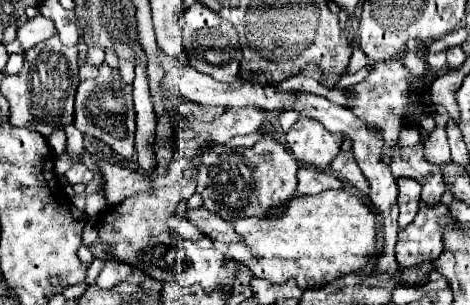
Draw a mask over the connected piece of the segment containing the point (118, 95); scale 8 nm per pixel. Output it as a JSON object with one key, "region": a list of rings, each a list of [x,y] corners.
{"region":[[[107,62],[101,66],[81,64],[79,66],[79,88],[75,96],[75,128],[83,134],[95,136],[109,144],[117,154],[133,158],[135,146],[135,110],[133,110],[133,86],[121,80],[121,74]]]}

